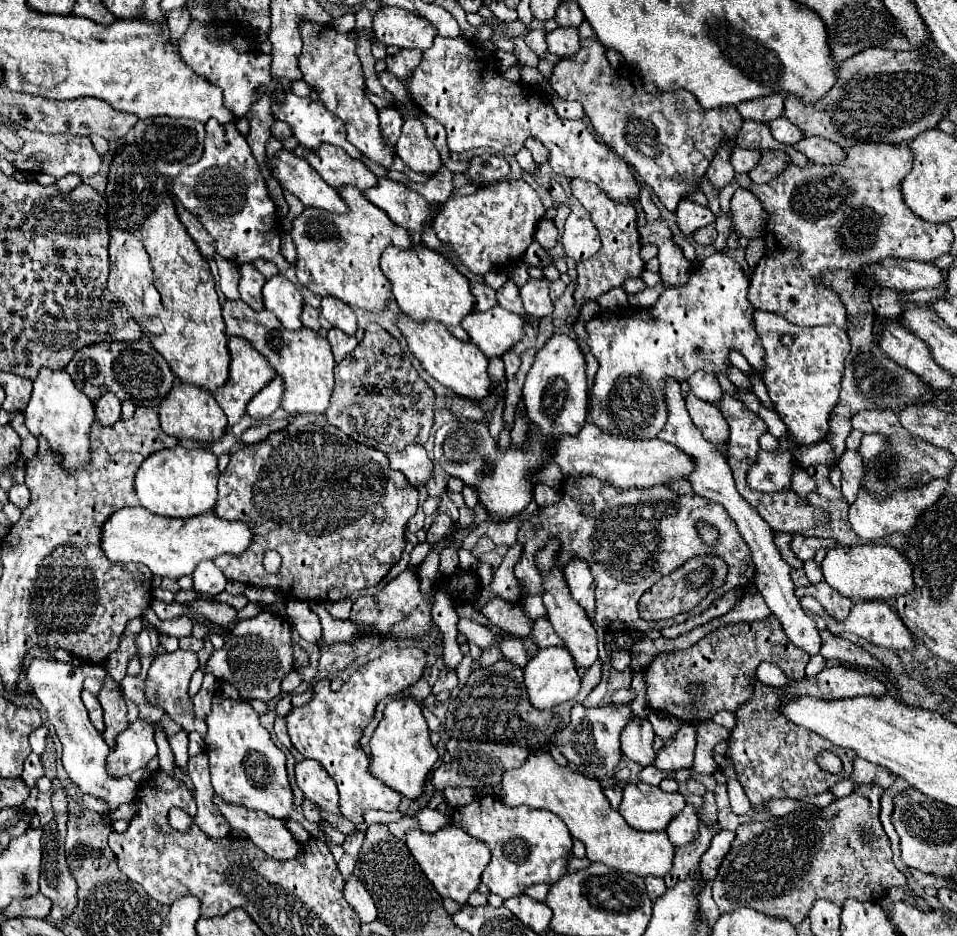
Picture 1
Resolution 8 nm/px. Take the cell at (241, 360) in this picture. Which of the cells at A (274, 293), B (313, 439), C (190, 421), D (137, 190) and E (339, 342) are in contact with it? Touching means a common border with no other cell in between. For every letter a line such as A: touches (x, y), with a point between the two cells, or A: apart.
A: apart
B: apart
C: touches (220, 408)
D: touches (228, 365)
E: apart

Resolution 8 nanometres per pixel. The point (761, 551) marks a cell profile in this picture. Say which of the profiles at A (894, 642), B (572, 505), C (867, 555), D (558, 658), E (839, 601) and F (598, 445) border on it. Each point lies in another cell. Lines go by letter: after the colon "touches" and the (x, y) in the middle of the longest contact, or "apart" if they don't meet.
A: touches (801, 605)
B: touches (738, 530)
C: apart
D: apart
E: touches (795, 594)
F: touches (682, 452)

